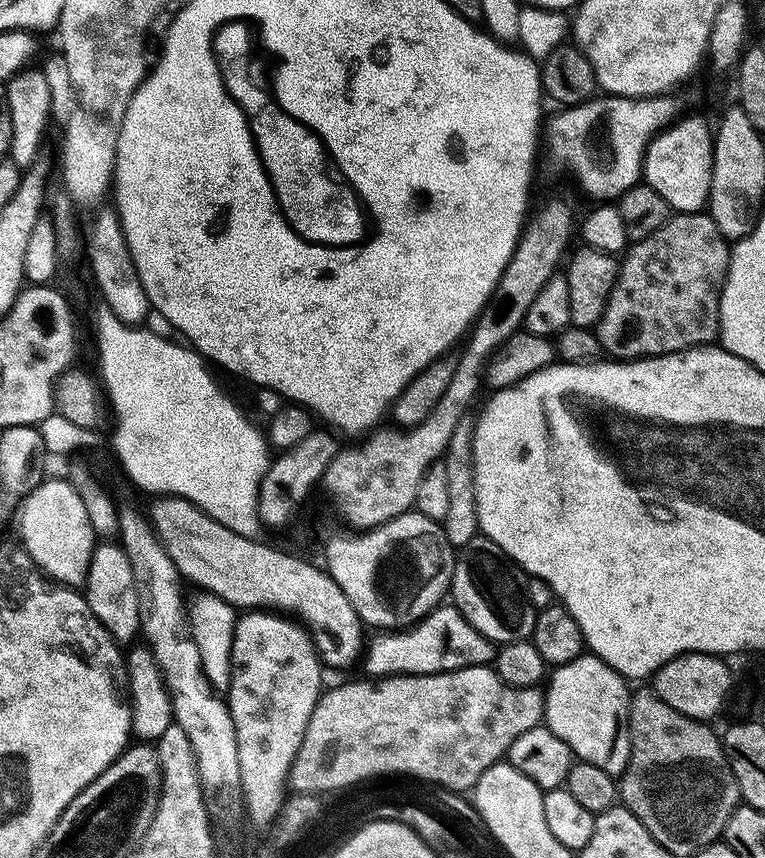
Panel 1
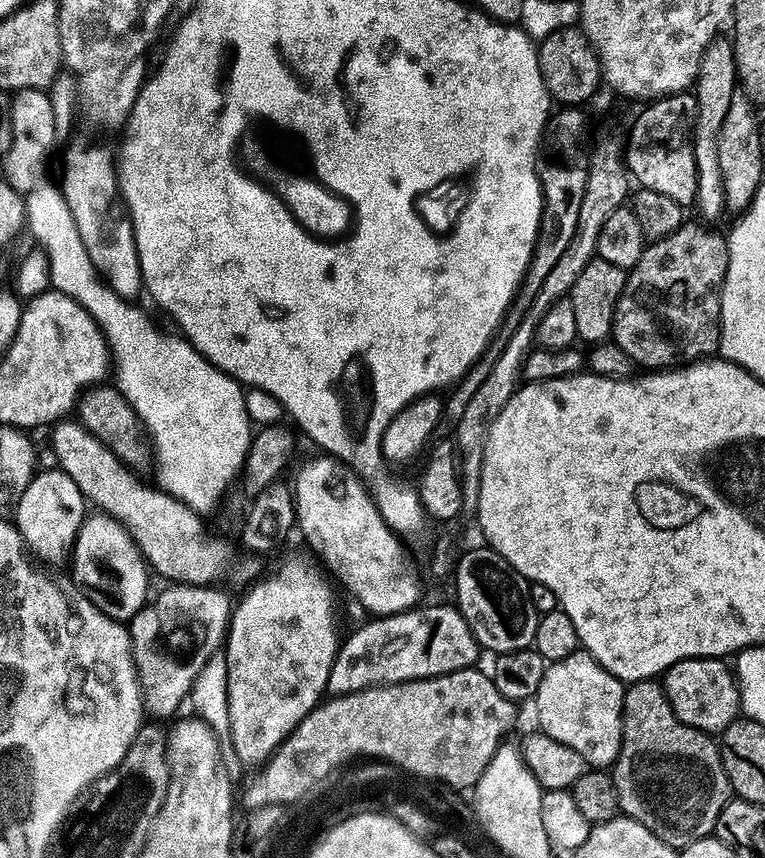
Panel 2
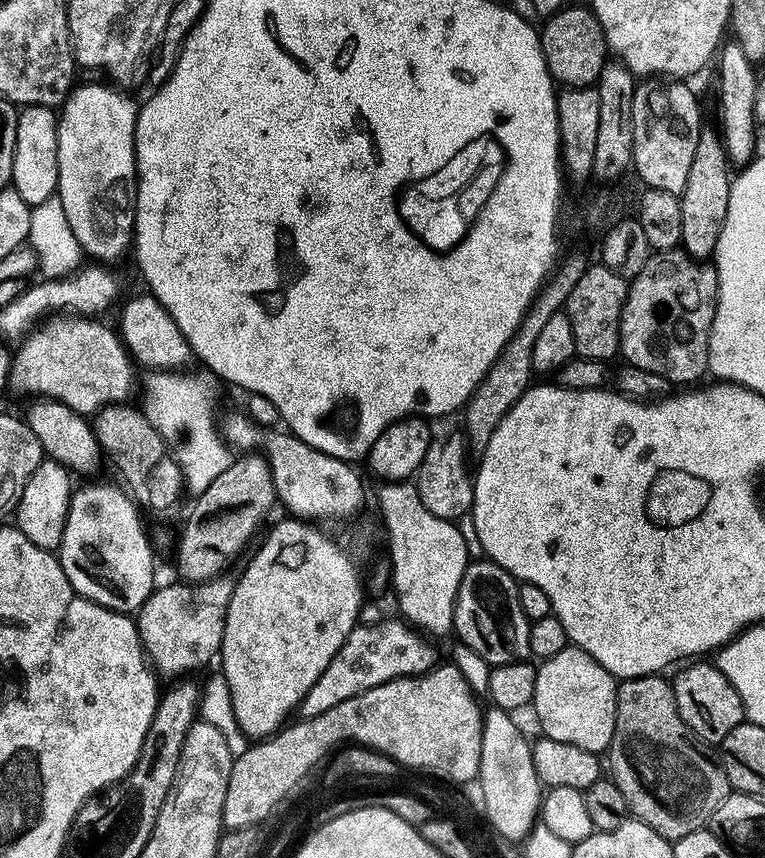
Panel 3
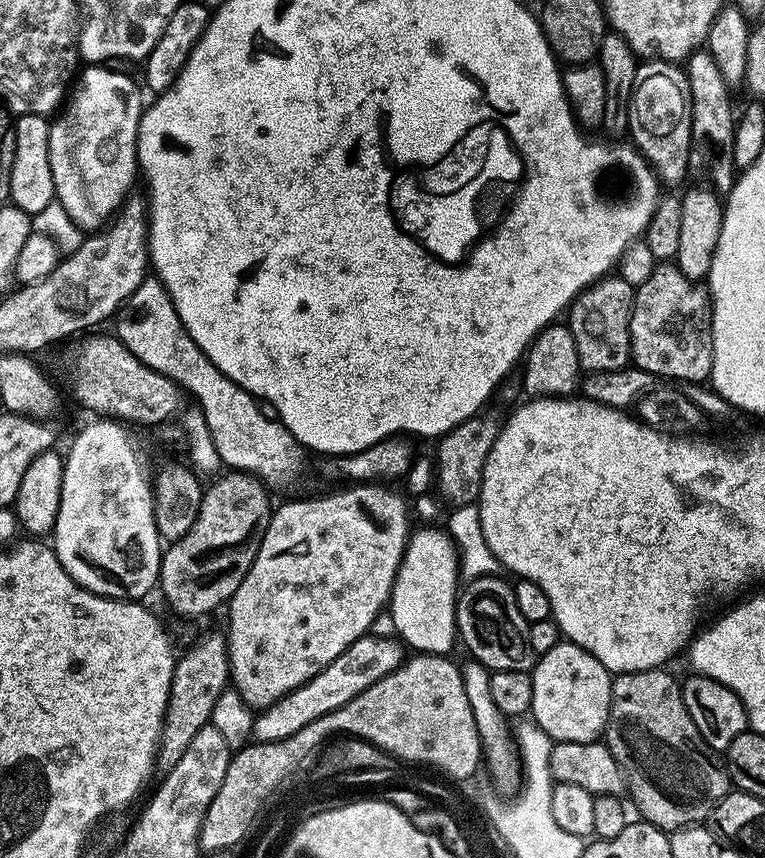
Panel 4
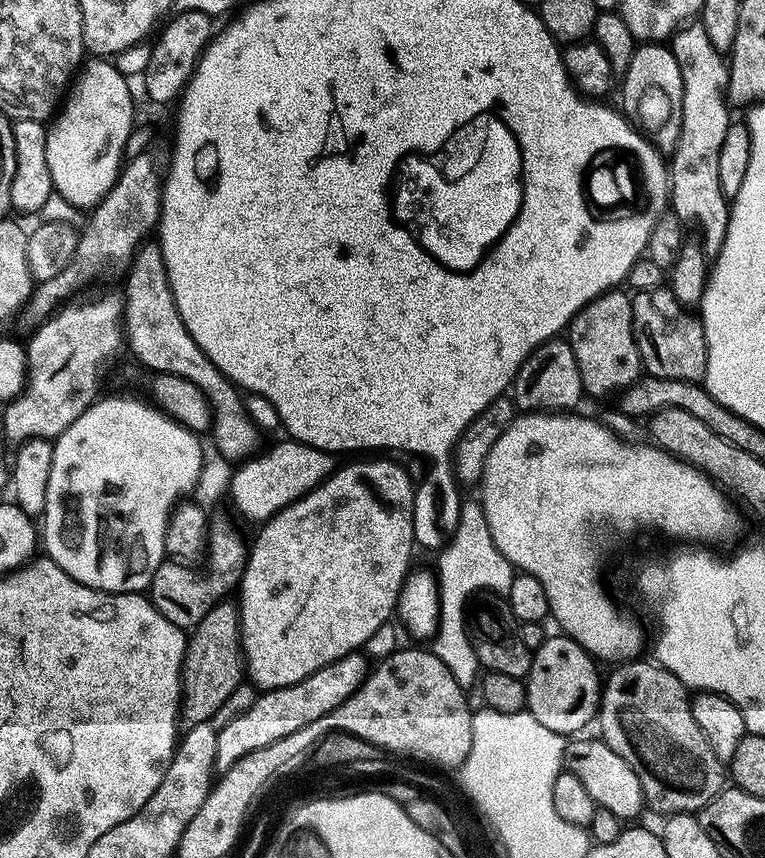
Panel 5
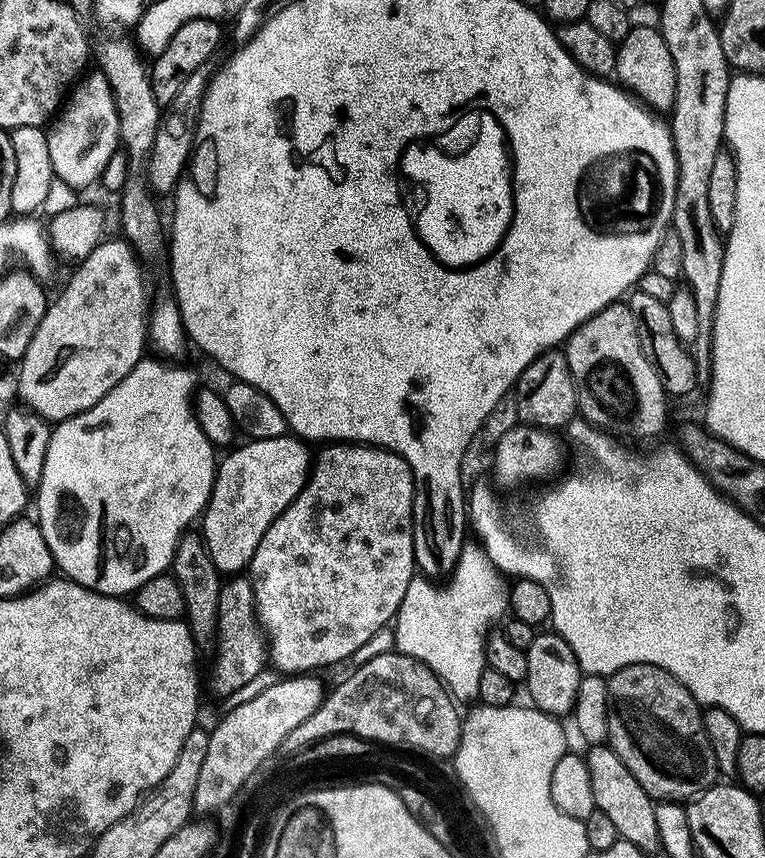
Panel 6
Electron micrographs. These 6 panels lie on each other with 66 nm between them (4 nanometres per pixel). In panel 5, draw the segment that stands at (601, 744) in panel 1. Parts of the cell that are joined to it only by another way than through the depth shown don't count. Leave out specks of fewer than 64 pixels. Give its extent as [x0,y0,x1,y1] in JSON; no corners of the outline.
[526,634,602,738]

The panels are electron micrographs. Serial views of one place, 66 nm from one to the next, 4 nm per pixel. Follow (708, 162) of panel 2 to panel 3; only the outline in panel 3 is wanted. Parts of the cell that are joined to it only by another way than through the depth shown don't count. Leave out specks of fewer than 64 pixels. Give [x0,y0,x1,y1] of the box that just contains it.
[682,139,734,261]

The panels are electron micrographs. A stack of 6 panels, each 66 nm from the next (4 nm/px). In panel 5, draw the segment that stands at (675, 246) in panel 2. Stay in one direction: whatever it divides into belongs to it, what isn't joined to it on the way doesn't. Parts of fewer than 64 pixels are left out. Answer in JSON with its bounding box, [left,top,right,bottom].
[632,287,708,383]

